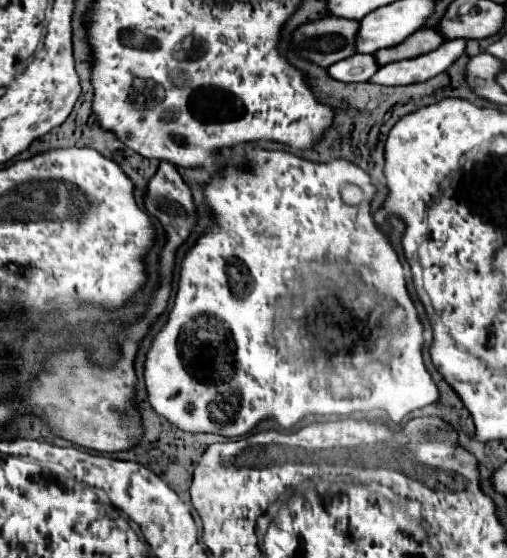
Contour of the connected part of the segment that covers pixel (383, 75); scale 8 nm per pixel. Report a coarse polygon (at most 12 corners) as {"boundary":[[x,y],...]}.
{"boundary":[[450,39],[434,53],[380,67],[370,81],[410,85],[446,71],[466,39]]}

